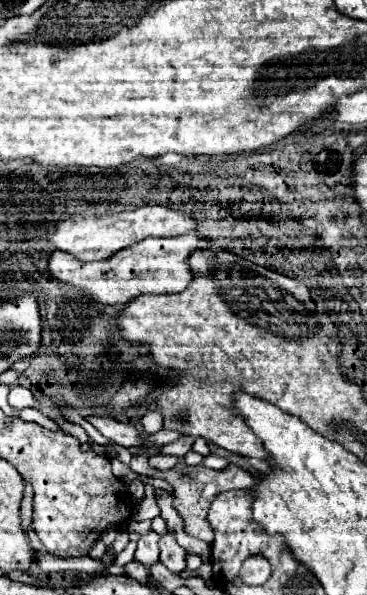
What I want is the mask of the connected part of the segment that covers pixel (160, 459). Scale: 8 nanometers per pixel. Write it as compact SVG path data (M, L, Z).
M153 454L153 456L149 456L149 466L157 468L157 470L173 468L179 462L181 462L181 458L177 458L177 456L167 456L167 454Z

